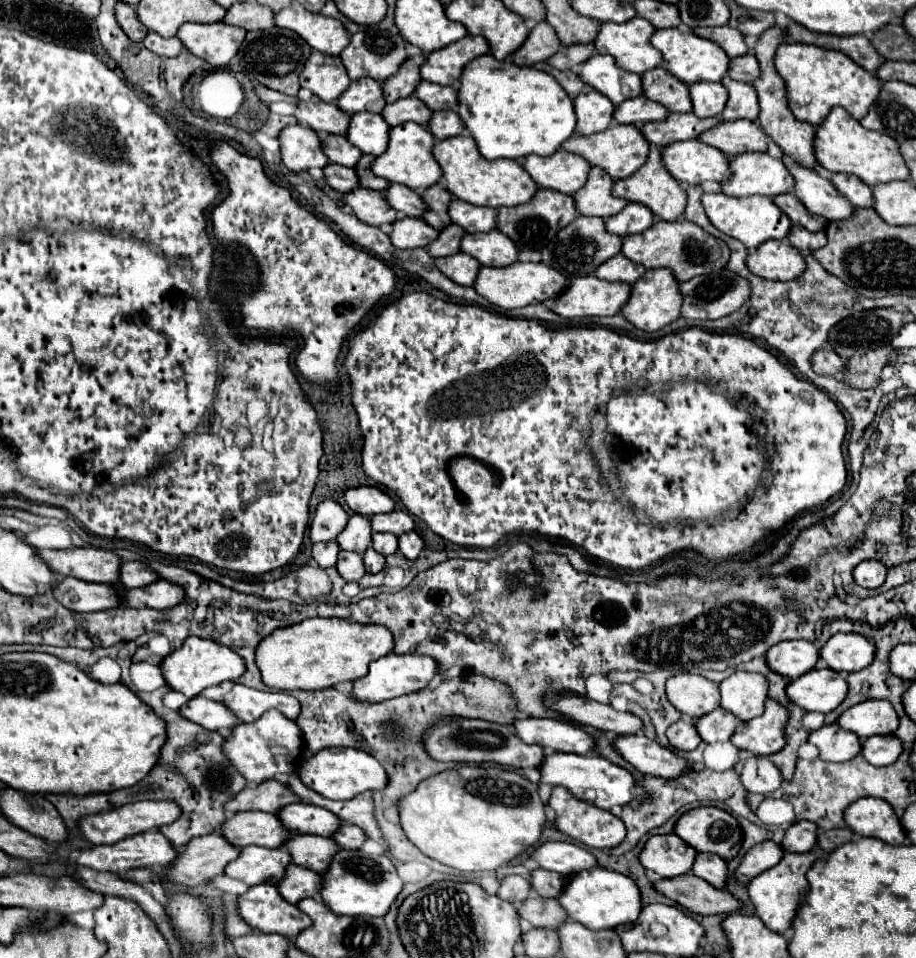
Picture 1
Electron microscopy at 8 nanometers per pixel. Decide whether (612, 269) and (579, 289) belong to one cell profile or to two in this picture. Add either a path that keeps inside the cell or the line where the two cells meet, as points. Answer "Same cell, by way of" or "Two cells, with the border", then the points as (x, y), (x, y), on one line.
Two cells, with the border (594, 274), (596, 277), (604, 278), (611, 282), (625, 281), (626, 283), (629, 283), (632, 286)

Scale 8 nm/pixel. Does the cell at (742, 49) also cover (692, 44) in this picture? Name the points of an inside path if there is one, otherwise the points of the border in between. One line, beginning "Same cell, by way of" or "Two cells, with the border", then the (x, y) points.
Two cells, with the border (693, 30), (696, 35), (715, 41), (724, 49), (727, 56), (731, 58)

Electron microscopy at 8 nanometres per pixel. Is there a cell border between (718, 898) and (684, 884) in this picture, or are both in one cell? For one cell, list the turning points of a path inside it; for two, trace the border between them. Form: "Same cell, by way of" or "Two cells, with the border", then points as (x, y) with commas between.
Same cell, by way of (701, 887)

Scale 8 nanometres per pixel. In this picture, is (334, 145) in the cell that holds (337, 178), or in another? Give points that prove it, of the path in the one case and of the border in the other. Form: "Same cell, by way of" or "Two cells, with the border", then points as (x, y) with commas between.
Two cells, with the border (329, 163), (337, 163), (338, 165), (344, 165), (344, 167), (356, 168)

